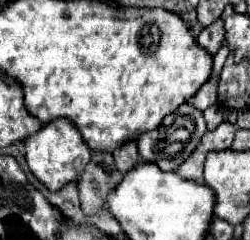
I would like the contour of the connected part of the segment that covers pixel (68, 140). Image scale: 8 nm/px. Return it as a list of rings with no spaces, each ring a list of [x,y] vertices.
[[[55,119],[49,125],[45,125],[39,133],[25,139],[25,151],[25,159],[31,173],[51,191],[63,189],[63,185],[67,185],[69,181],[79,181],[79,175],[83,173],[91,157],[91,151],[85,145],[81,133],[75,125],[71,125],[69,119]]]

